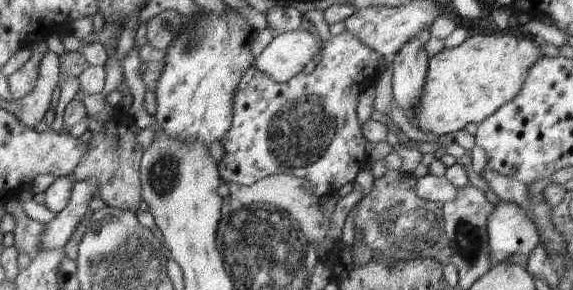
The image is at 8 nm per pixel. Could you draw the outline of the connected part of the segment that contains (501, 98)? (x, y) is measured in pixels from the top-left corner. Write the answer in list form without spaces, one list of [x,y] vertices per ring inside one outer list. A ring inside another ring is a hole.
[[[507,33],[476,34],[460,46],[443,48],[428,58],[425,83],[416,101],[412,124],[425,133],[440,136],[465,130],[469,123],[481,123],[520,92],[529,66],[541,57],[539,52],[538,39],[523,39]]]

